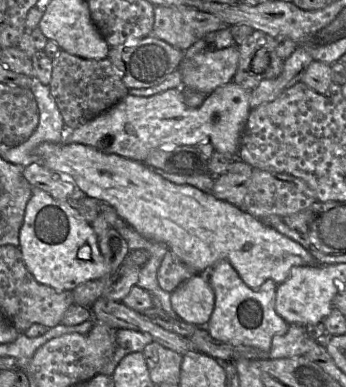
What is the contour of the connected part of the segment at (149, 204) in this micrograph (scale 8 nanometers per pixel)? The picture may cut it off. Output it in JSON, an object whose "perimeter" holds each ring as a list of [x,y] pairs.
{"perimeter":[[[43,142],[35,148],[34,152],[35,159],[39,163],[72,181],[82,195],[86,195],[110,205],[116,211],[118,216],[121,217],[131,227],[133,227],[139,234],[149,240],[165,245],[168,250],[172,251],[185,265],[195,271],[196,274],[207,274],[216,263],[221,260],[227,260],[237,272],[238,276],[244,282],[244,284],[250,289],[257,290],[266,280],[272,280],[276,283],[276,285],[281,284],[287,279],[291,268],[294,266],[314,266],[320,264],[315,259],[315,257],[302,245],[281,234],[277,230],[263,224],[258,218],[255,218],[254,216],[242,211],[240,208],[230,203],[215,198],[211,193],[205,193],[204,191],[190,185],[174,184],[163,178],[161,175],[155,173],[151,168],[142,162],[137,162],[115,154],[106,154],[93,147],[75,143]]]}

